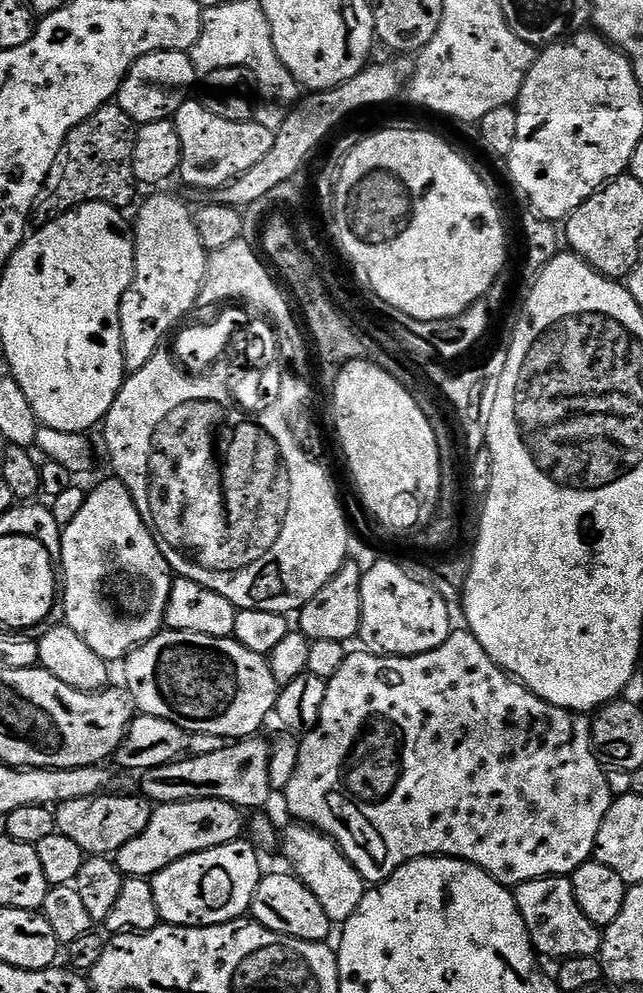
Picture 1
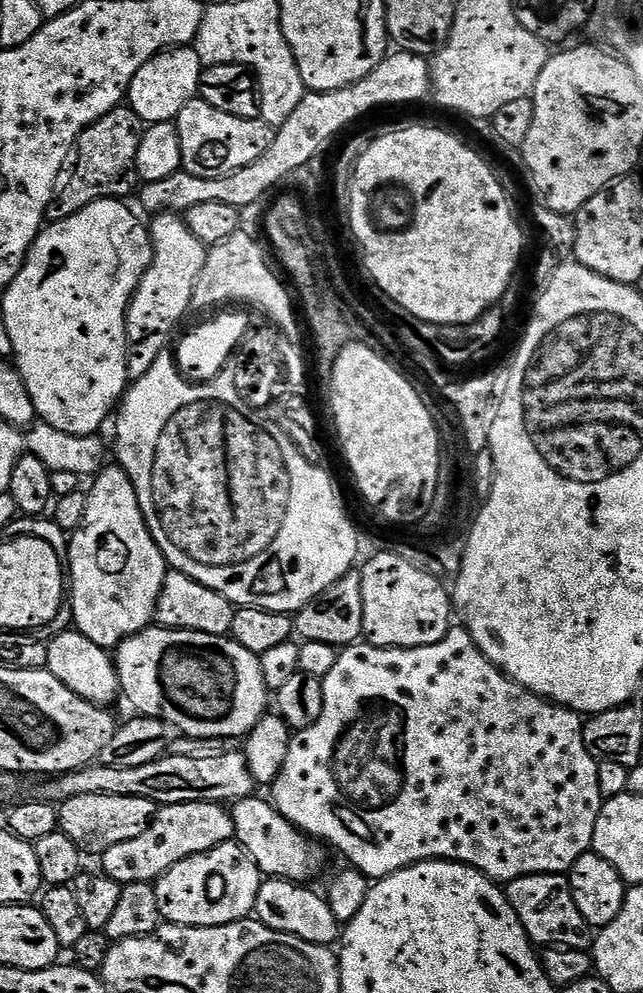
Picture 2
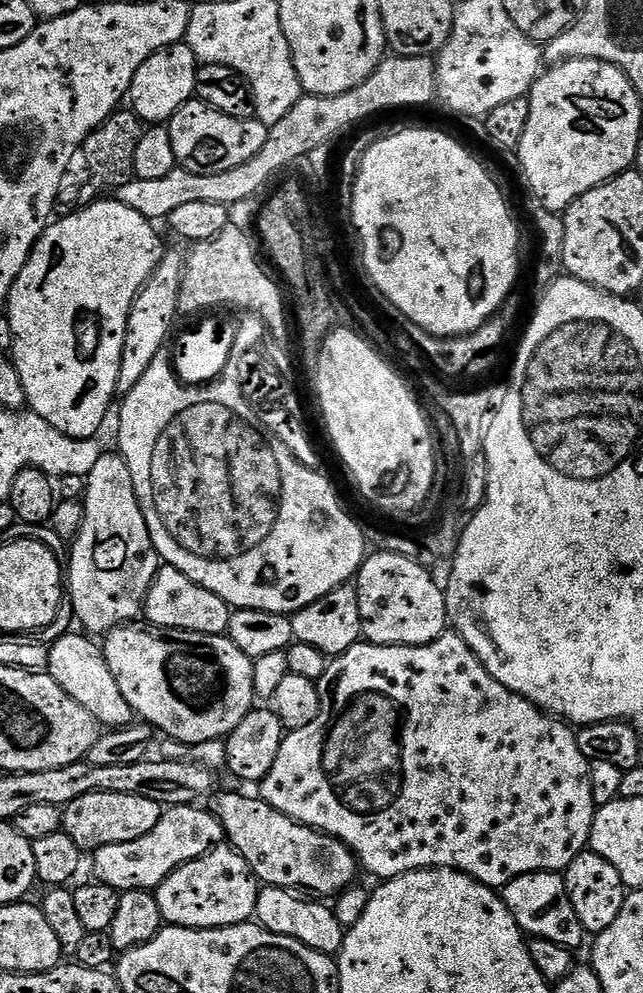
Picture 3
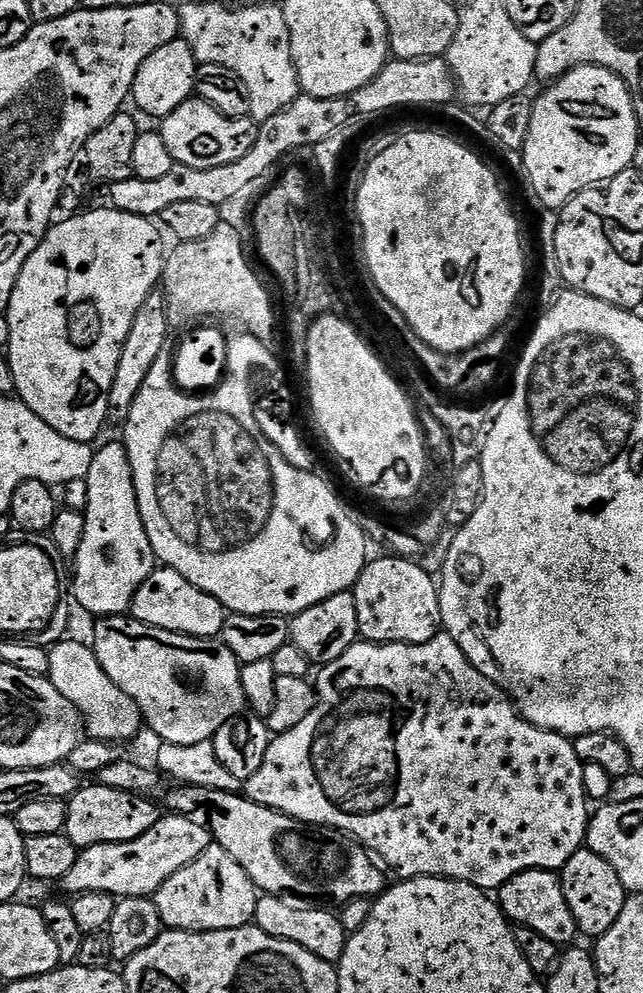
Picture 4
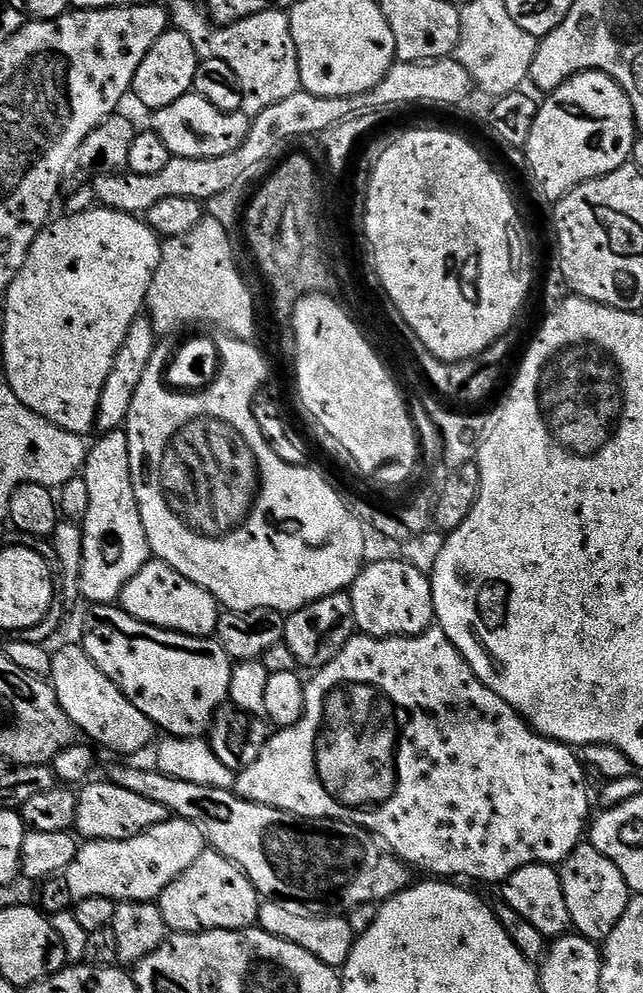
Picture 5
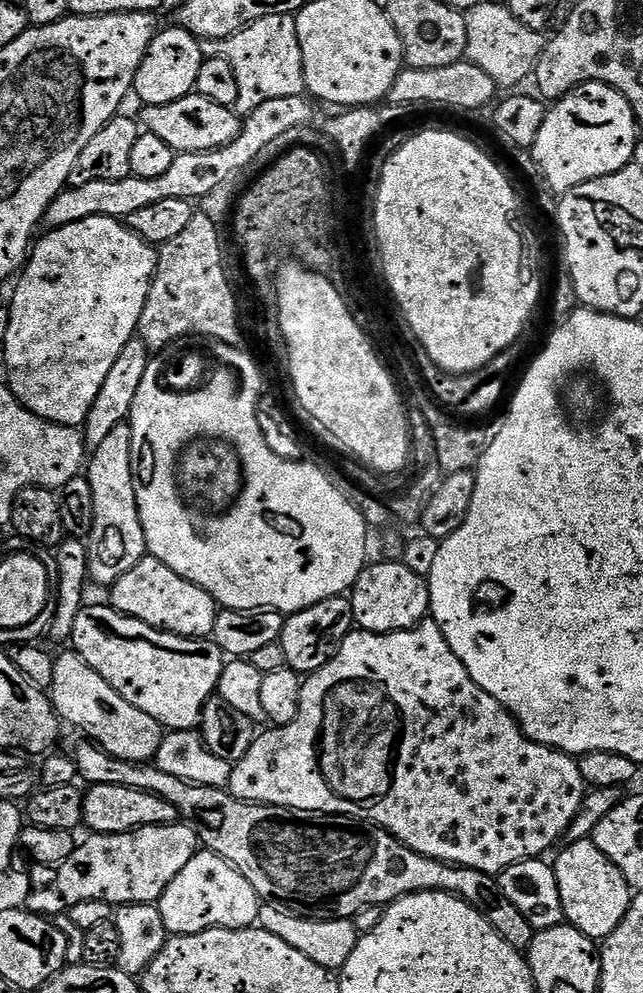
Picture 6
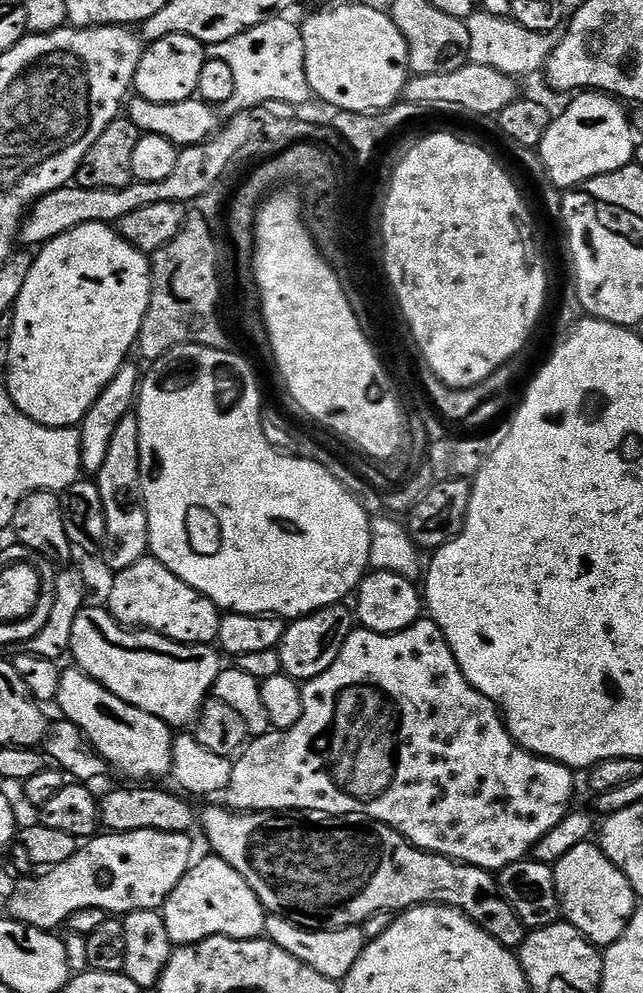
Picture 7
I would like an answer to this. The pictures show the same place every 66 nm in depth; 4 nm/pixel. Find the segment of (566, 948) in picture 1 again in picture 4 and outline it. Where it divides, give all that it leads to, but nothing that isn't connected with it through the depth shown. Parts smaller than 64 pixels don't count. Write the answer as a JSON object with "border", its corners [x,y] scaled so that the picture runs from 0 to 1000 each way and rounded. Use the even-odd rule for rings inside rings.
{"border":[[[832,874],[793,884],[793,888],[774,895],[774,909],[798,932],[830,937],[843,941],[843,945],[855,945],[855,949],[872,953],[897,950],[899,936],[893,928],[893,920],[886,920],[886,911],[880,909],[874,888],[863,877]]]}

